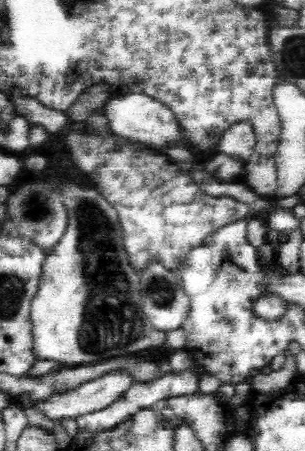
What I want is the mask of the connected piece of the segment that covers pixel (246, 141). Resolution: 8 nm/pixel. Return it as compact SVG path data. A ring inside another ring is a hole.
M238 123L225 130L218 141L218 150L240 162L244 168L254 150L254 133L248 123Z

